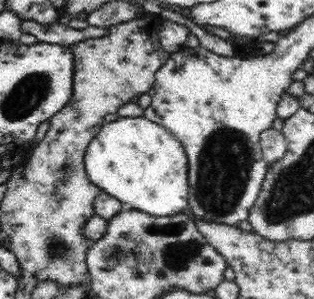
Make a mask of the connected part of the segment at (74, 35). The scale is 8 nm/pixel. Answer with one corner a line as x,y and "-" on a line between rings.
32,19
22,21
21,31
23,34
31,34
41,43
59,44
71,47
79,41
84,41
90,38
101,38
109,34
108,29
90,27
86,29
72,29
68,26
55,21
53,26
43,28
43,26
35,23

